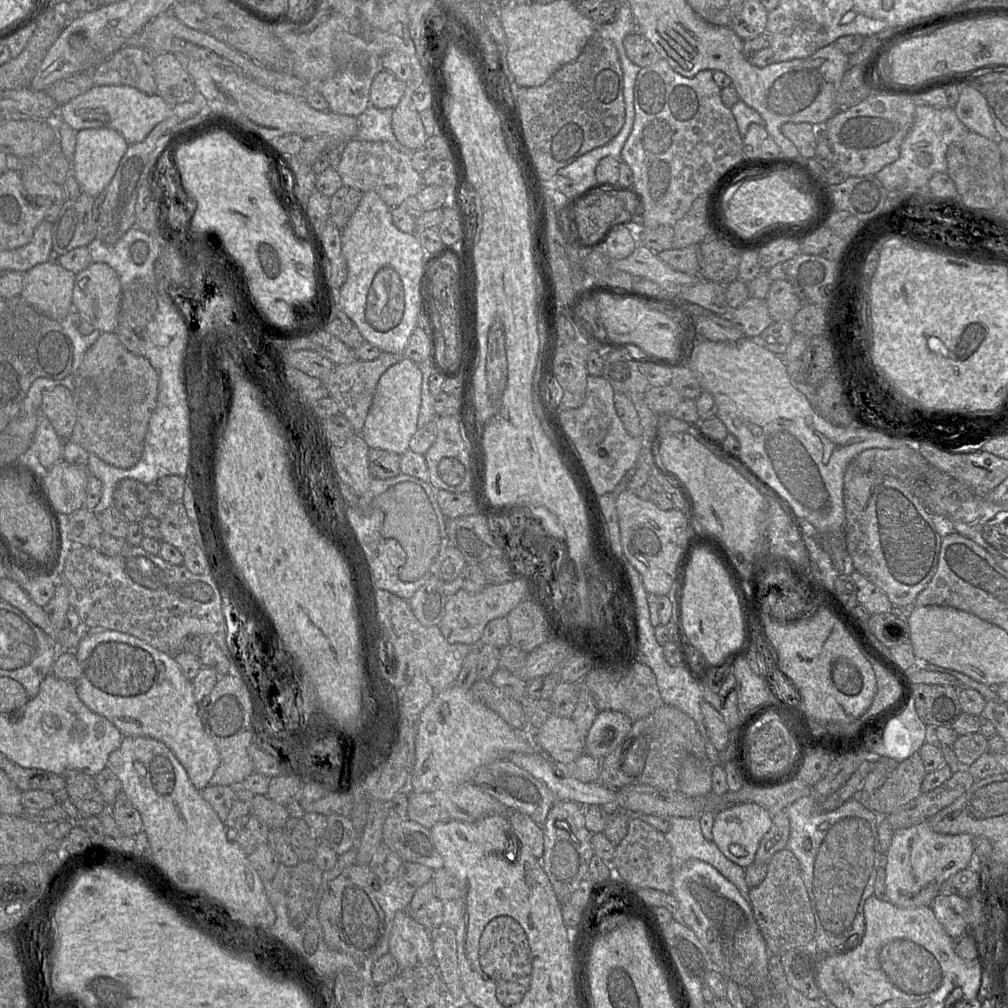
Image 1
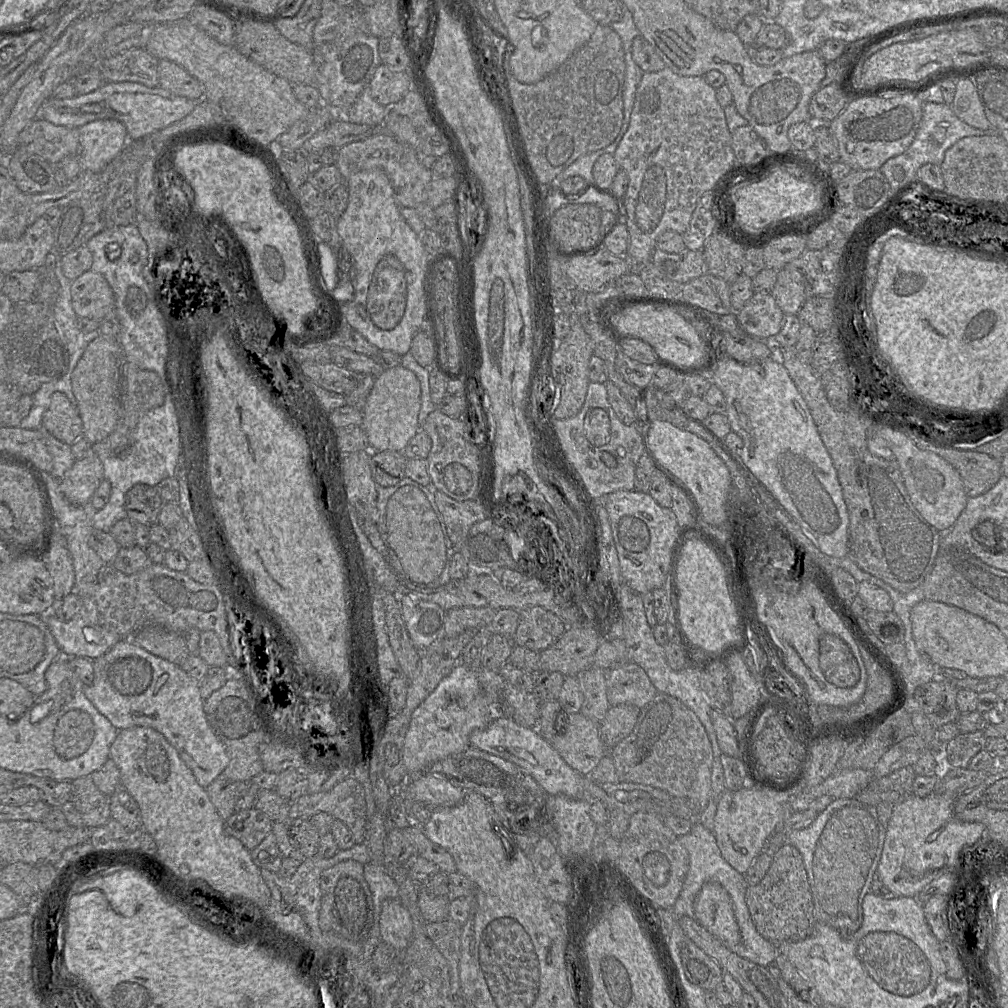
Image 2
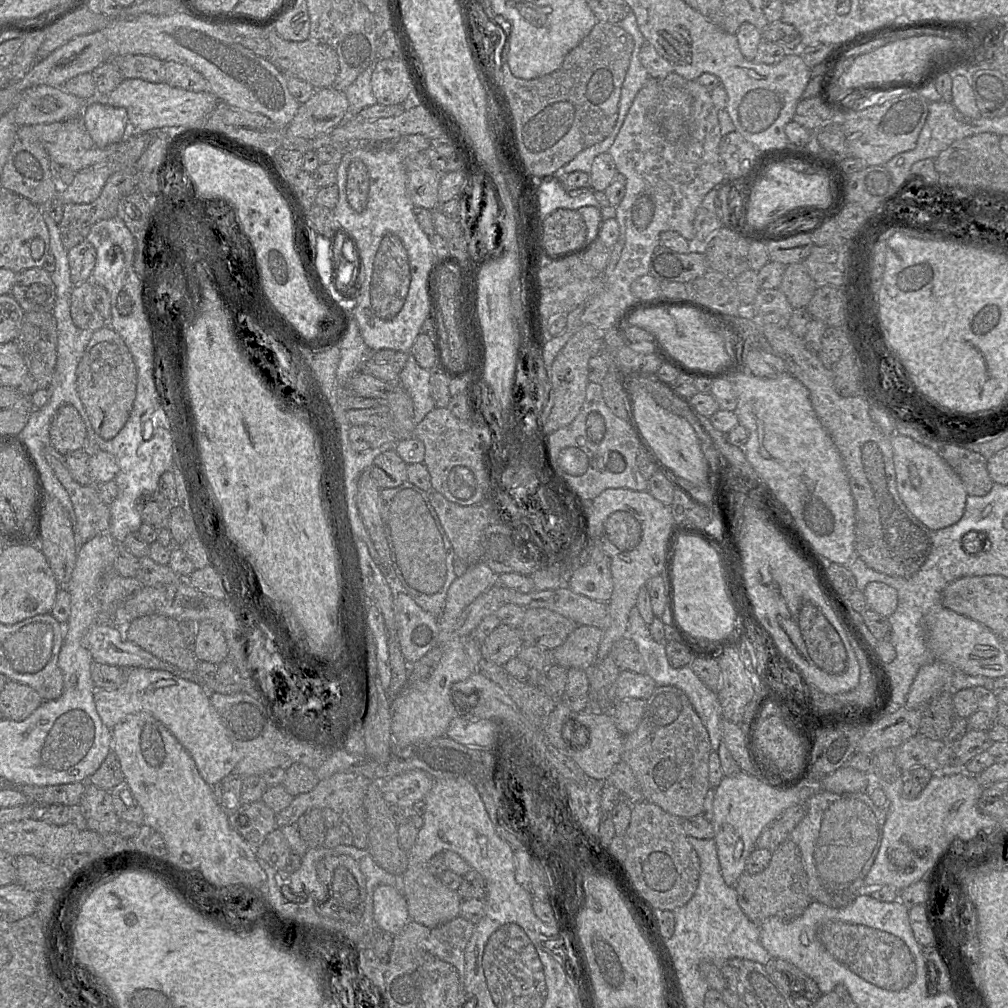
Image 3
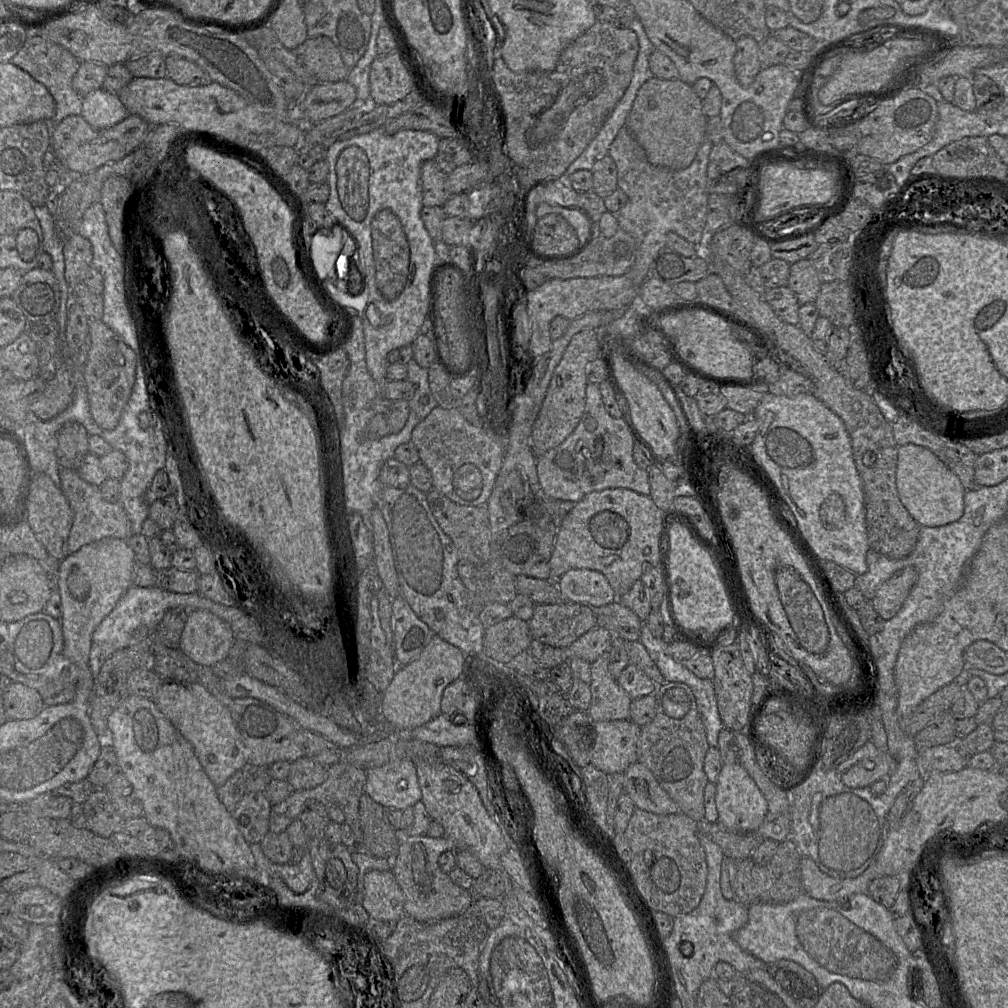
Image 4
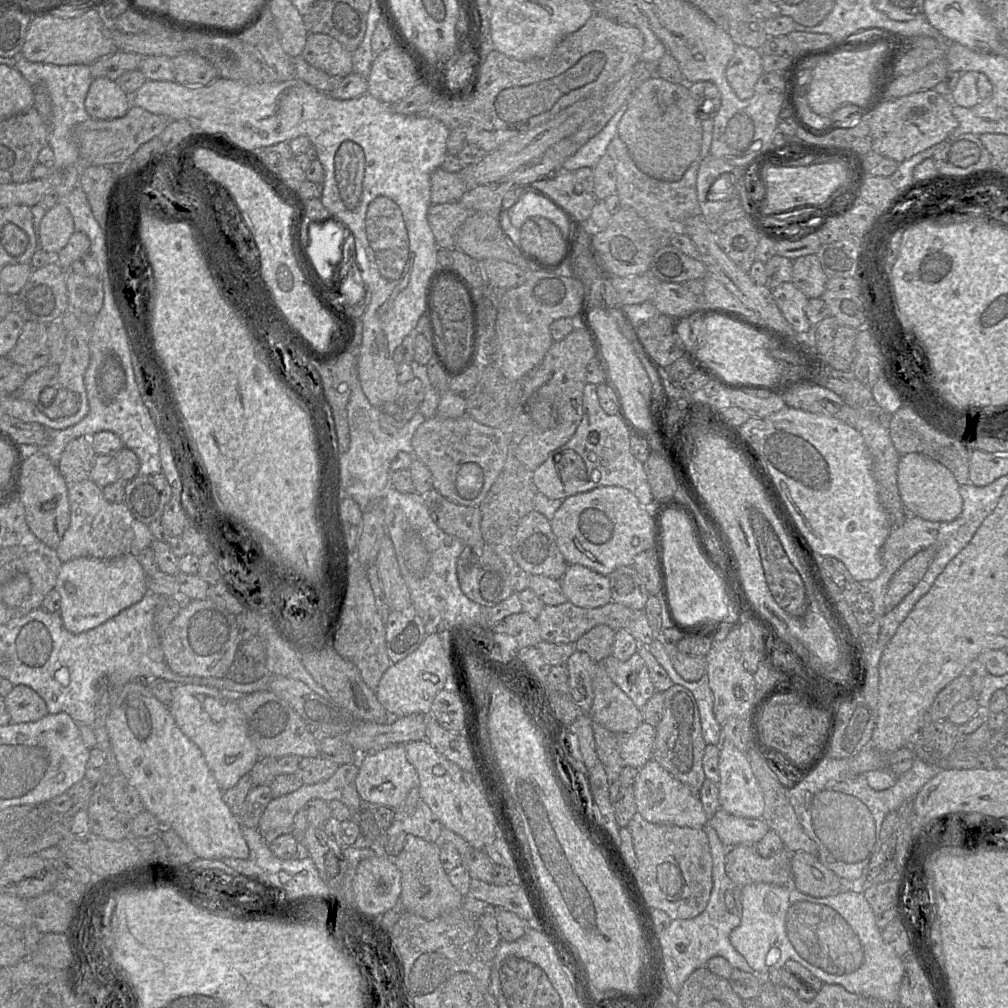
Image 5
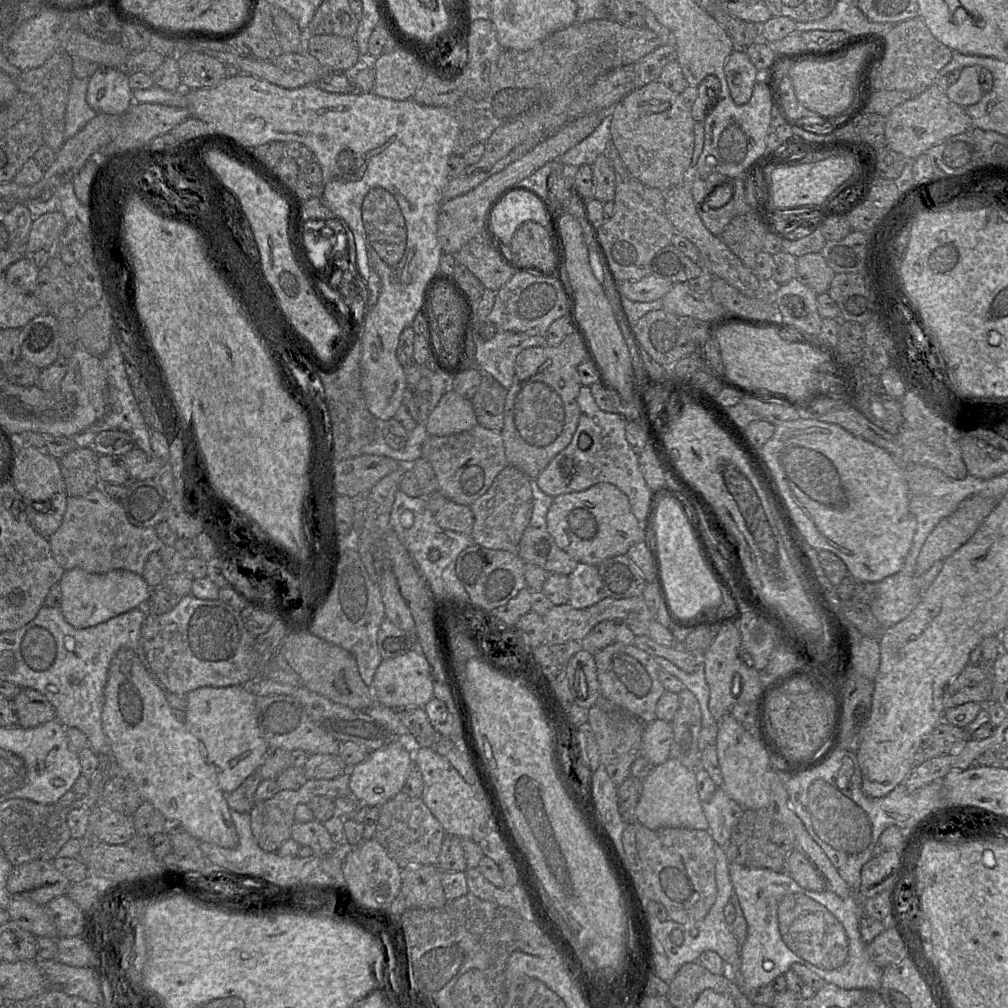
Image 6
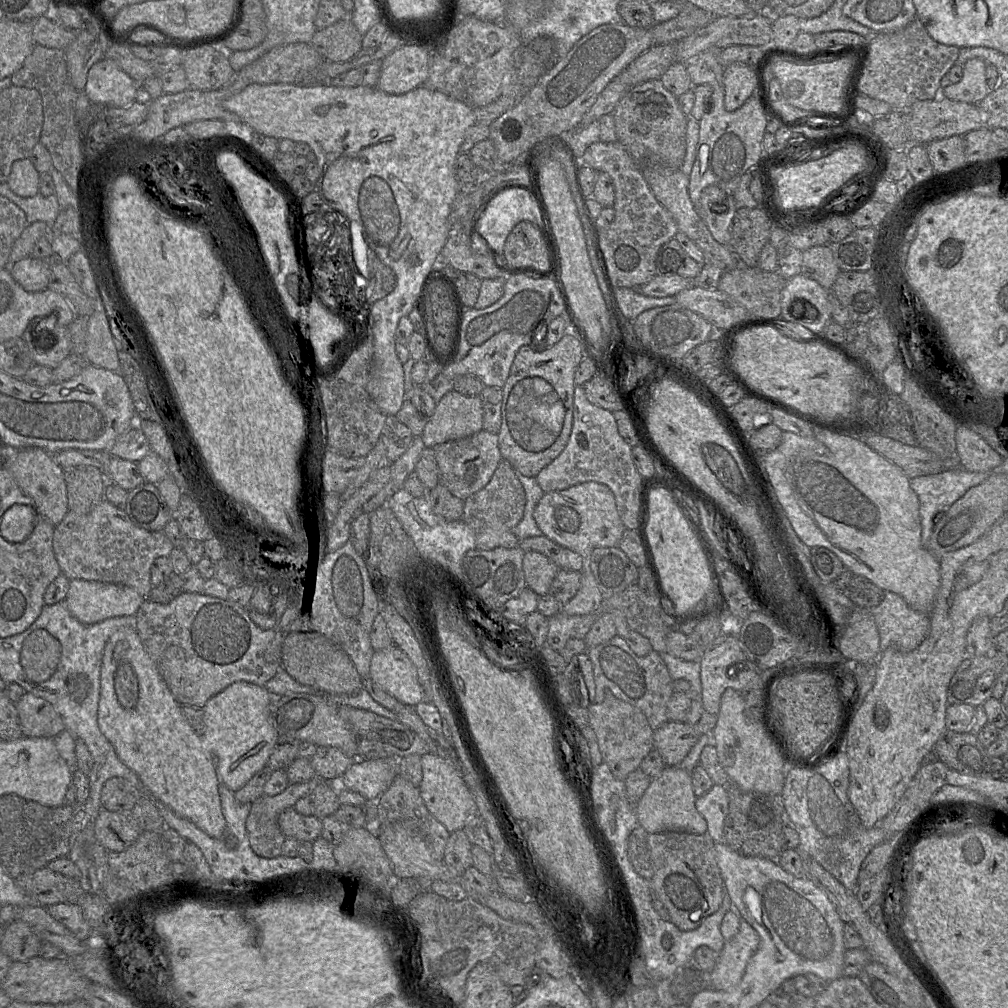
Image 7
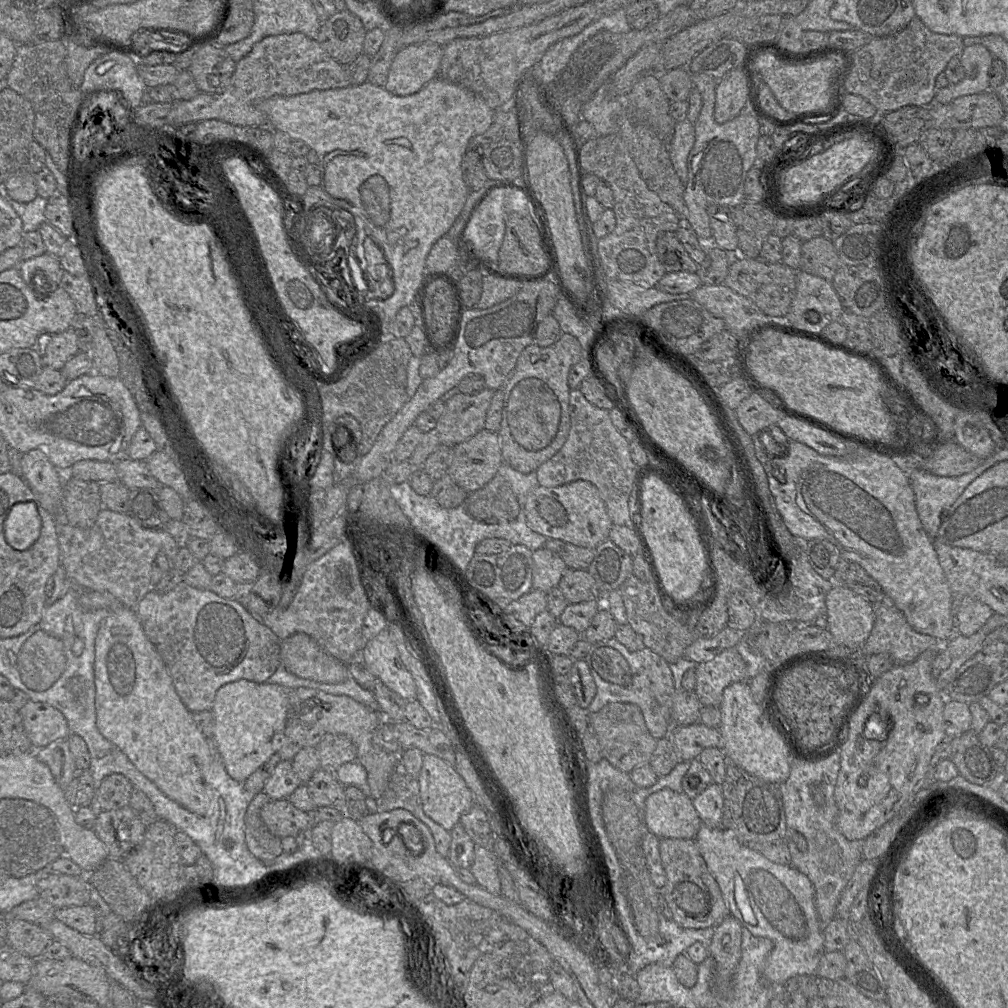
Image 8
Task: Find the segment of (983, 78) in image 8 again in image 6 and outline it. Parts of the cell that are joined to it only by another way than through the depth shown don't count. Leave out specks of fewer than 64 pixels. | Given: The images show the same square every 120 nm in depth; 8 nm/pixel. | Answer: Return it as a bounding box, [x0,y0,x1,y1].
[946,66,984,108]

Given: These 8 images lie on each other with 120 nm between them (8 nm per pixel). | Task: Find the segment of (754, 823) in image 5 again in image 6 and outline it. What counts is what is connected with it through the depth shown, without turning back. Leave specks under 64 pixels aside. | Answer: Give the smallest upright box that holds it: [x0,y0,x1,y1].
[702,788,744,848]

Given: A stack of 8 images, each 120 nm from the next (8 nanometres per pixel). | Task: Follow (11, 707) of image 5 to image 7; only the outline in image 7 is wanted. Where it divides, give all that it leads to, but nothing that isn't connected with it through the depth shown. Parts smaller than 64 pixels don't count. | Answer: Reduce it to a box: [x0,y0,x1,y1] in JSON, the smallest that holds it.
[15,692,66,738]

